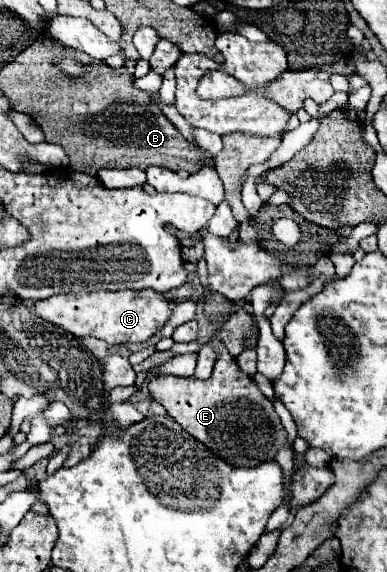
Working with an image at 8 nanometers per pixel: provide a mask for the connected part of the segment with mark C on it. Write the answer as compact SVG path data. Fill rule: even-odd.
M145 290L145 292L77 292L77 294L59 294L29 306L29 312L71 332L73 336L93 336L105 340L109 346L143 342L157 334L167 318L171 316L171 306L163 294Z

